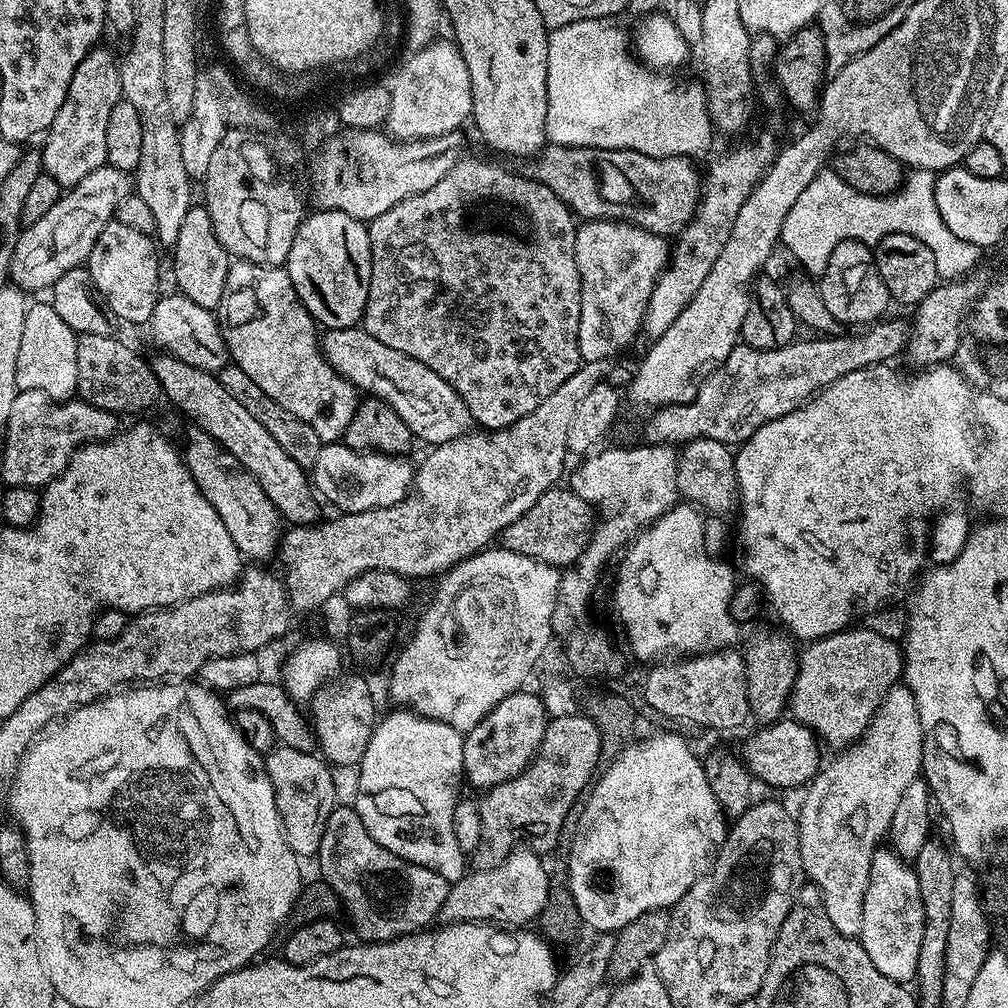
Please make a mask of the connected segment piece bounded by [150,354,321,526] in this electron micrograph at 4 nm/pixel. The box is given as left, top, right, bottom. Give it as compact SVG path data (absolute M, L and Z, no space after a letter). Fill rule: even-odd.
M159 355L151 357L150 363L160 383L161 393L165 397L169 396L189 416L188 420L193 425L204 430L210 438L216 439L238 460L241 467L254 476L266 492L266 497L270 498L270 502L289 525L311 526L317 523L321 519L321 501L314 491L309 473L298 466L278 445L270 431L226 390L219 375L198 366L190 366L177 356Z

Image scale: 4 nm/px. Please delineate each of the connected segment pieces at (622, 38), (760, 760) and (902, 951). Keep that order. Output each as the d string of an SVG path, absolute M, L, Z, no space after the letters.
M590 17L586 20L570 22L560 29L551 29L549 31L548 69L546 70L546 98L548 99L548 105L546 106L545 137L553 144L566 144L569 148L629 148L647 156L670 156L677 152L689 158L697 158L696 156L702 155L711 146L712 134L714 135L714 125L711 120L711 115L708 112L704 88L699 83L679 84L678 81L671 80L668 77L671 75L665 74L660 70L653 70L647 64L641 62L634 55L633 49L630 47L629 33L627 36L614 23L616 22L609 23L607 19Z
M781 718L760 726L745 742L742 759L747 764L749 773L759 783L761 780L762 783L773 784L776 788L799 789L807 785L821 767L820 748L822 749L821 741L811 728L795 718Z
M879 847L871 859L870 882L866 886L866 898L862 902L862 930L858 939L866 954L870 954L870 962L874 962L874 966L878 966L886 978L907 985L916 979L922 943L922 891L919 889L915 867L898 852L884 847Z

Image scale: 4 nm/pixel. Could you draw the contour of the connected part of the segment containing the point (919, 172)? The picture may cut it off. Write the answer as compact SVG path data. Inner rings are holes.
M926 168L909 171L899 188L887 194L871 196L849 182L839 171L823 170L806 186L793 208L786 214L779 243L789 248L800 259L807 275L823 276L834 246L842 240L860 240L875 246L887 232L905 232L930 246L936 263L936 275L941 281L957 279L972 269L982 256L976 244L958 238L942 222L940 207L936 204L936 181Z

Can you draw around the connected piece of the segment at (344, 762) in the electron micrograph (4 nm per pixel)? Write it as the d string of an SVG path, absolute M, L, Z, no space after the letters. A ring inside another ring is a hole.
M344 680L341 684L333 683L316 693L310 707L316 715L314 732L318 737L318 748L323 759L337 769L359 765L360 759L366 754L372 731L376 729L376 700L364 680Z

